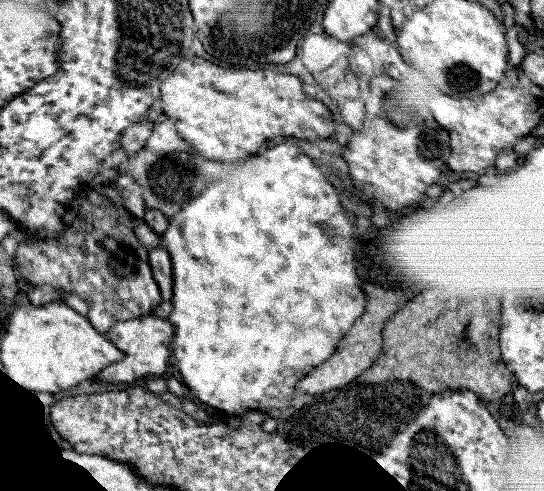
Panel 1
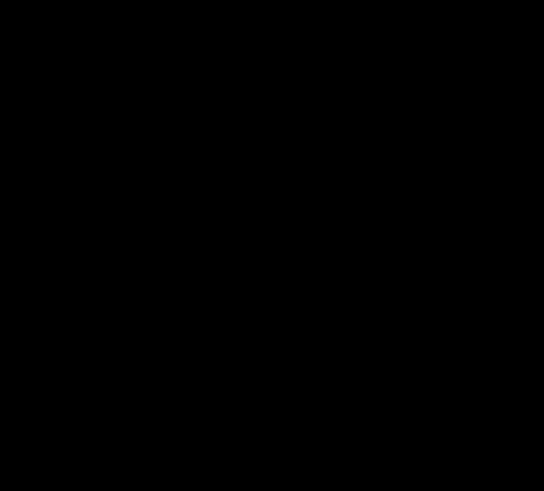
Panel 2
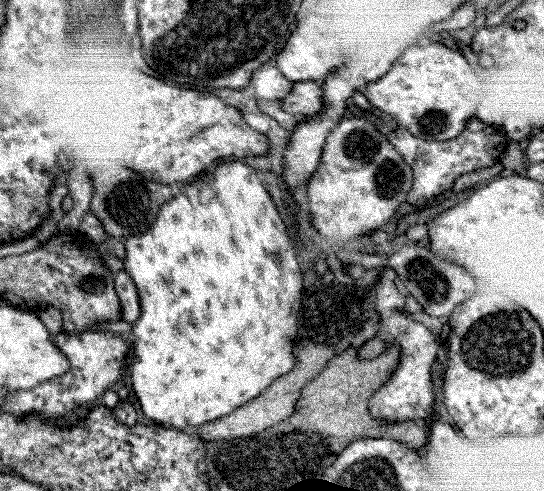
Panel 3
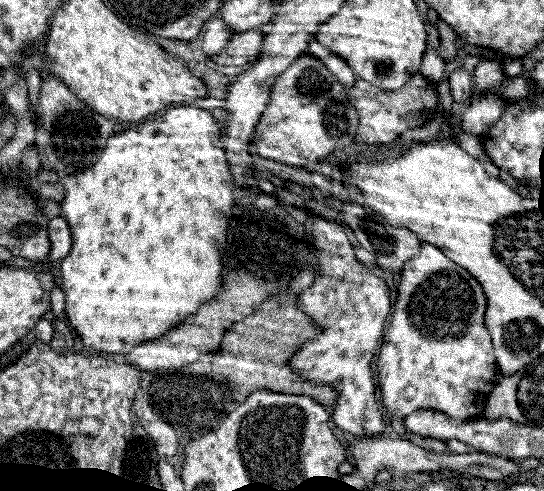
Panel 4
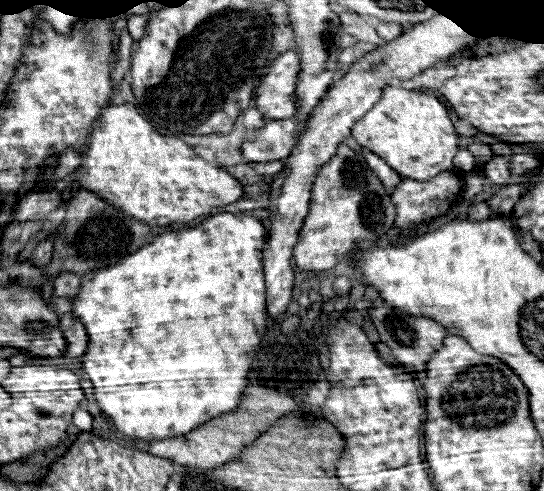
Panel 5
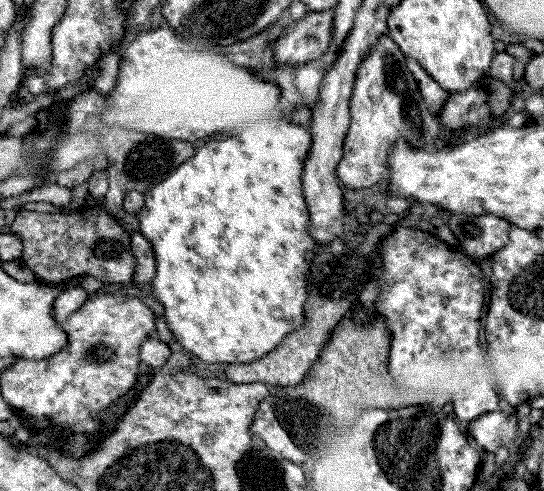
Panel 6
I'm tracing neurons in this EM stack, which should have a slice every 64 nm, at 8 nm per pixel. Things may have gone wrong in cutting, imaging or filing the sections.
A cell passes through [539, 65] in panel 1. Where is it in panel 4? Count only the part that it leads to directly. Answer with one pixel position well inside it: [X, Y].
[460, 83]

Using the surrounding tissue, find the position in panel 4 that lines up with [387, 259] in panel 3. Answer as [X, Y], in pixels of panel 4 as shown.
[331, 203]

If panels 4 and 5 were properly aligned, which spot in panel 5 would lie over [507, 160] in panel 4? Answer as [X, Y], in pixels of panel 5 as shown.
[543, 229]

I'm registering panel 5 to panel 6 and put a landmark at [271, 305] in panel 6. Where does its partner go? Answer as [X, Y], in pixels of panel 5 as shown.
[194, 386]

